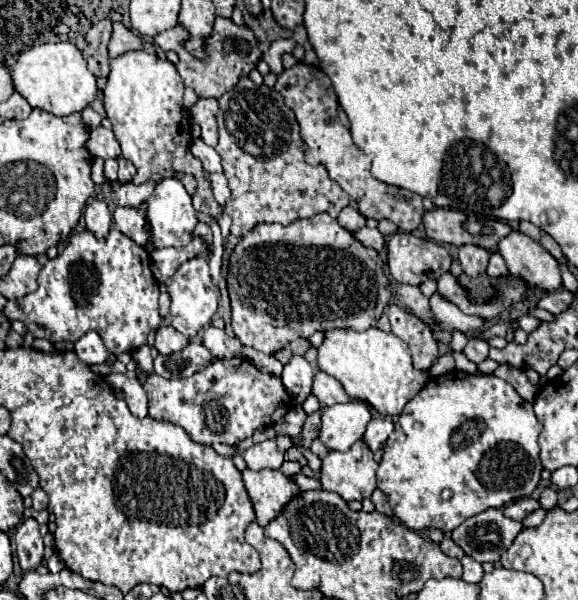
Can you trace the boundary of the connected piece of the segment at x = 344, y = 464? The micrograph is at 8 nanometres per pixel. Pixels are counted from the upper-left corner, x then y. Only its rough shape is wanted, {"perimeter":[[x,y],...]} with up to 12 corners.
{"perimeter":[[364,440],[330,450],[320,484],[362,502],[376,486],[378,462]]}

